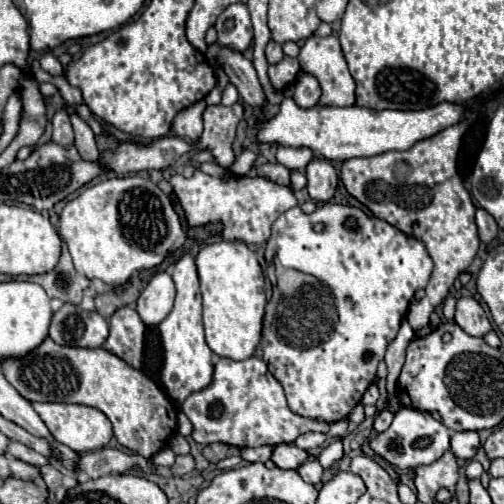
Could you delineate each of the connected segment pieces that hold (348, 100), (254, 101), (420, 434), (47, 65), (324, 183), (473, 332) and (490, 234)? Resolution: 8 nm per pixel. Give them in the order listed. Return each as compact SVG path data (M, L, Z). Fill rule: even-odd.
M310 36L302 50L300 50L300 66L304 72L312 74L322 88L322 96L320 96L320 106L356 106L356 82L348 70L346 58L342 54L340 42L338 38L316 38Z
M214 44L208 48L208 58L218 58L222 62L226 74L230 76L230 82L238 88L238 94L244 104L248 104L254 110L264 110L266 104L266 94L264 88L256 76L256 70L244 54L232 52L232 50L222 50L222 46Z
M400 408L390 428L370 440L370 448L396 468L412 470L416 466L436 462L446 450L450 450L450 430L442 422L434 420L428 412L420 412L416 408Z
M50 52L40 56L40 66L42 66L42 70L46 70L52 76L62 76L62 64Z
M312 160L306 166L306 176L308 176L308 194L312 200L320 202L330 202L336 186L338 186L338 174L332 166L330 160Z
M466 296L466 298L458 298L456 302L456 316L454 316L456 324L470 336L484 336L492 330L492 324L486 316L486 312L482 310L482 306Z
M482 208L476 210L476 226L478 226L479 238L484 244L490 244L498 234L498 224Z

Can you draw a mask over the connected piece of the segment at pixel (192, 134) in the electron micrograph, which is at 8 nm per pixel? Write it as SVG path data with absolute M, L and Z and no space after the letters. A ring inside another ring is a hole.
M198 100L188 108L180 110L172 120L172 132L186 136L190 140L198 140L202 134L202 112L206 108L206 100Z

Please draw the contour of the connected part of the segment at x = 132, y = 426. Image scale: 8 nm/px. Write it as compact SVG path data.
M46 338L34 352L26 354L24 358L4 360L2 370L6 374L6 380L30 402L70 402L70 404L84 404L84 406L98 408L112 422L114 438L124 448L128 448L144 458L152 458L158 450L166 448L170 438L176 434L178 410L172 404L172 400L144 372L128 366L116 354L110 354L104 348L90 350L90 348L60 346L52 338Z

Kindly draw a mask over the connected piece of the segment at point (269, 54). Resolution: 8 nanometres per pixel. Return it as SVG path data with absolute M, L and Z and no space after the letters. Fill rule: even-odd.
M270 40L270 42L268 42L268 46L266 46L266 60L268 60L268 64L278 64L282 58L284 58L282 46Z

